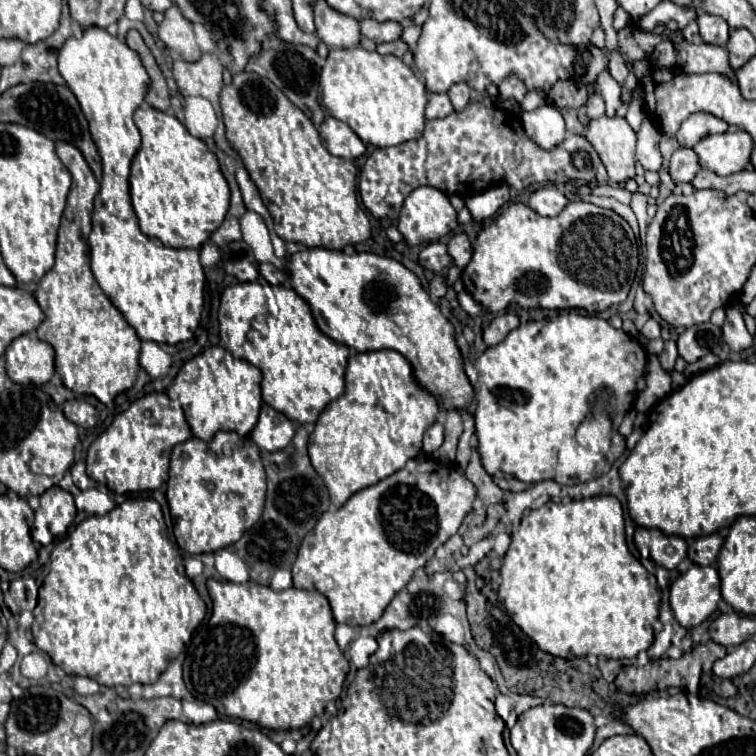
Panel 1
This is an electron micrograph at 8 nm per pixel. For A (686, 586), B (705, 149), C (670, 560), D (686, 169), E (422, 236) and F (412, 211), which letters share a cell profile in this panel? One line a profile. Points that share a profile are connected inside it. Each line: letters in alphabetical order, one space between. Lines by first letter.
A
B
C
D
E F

